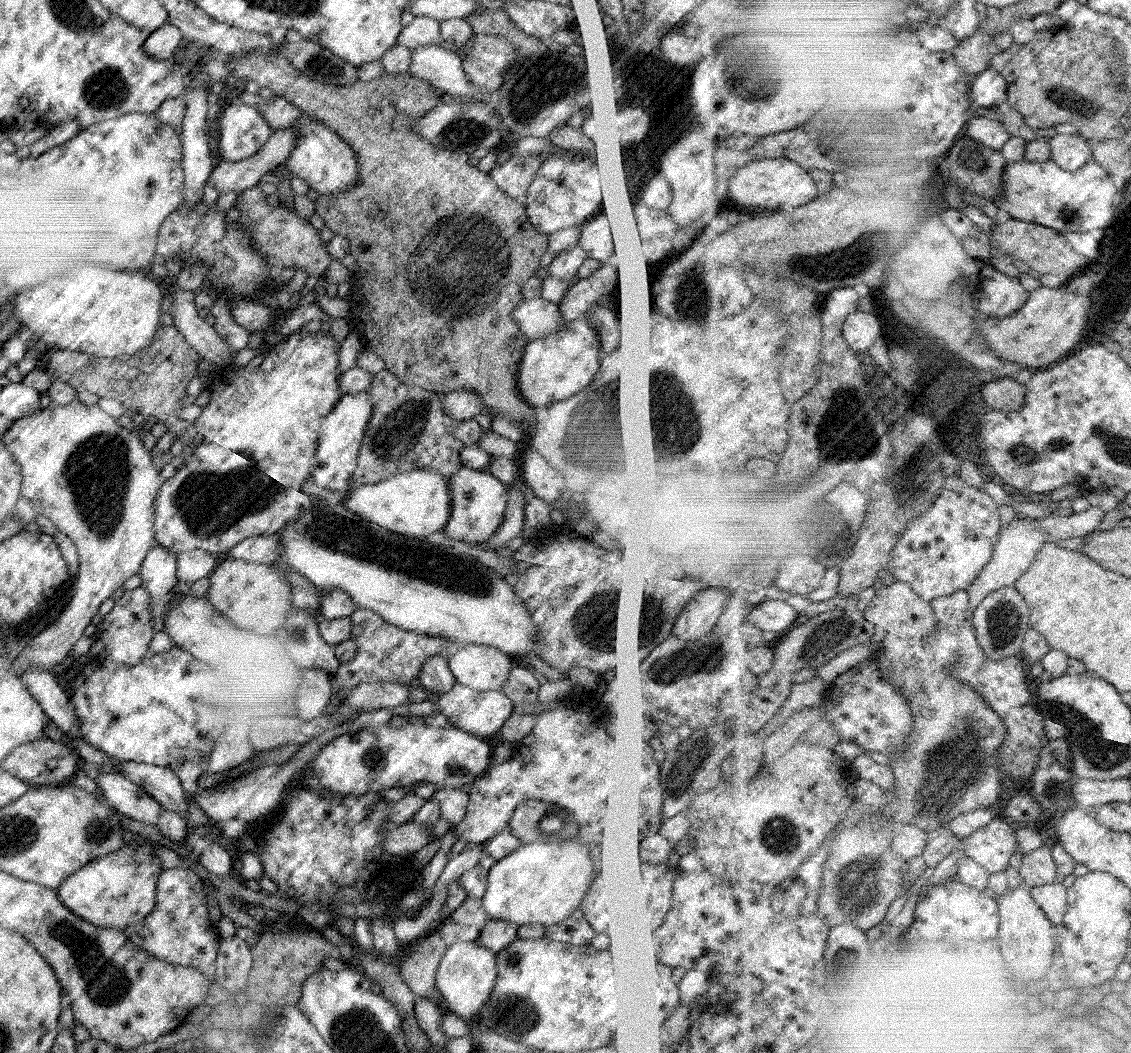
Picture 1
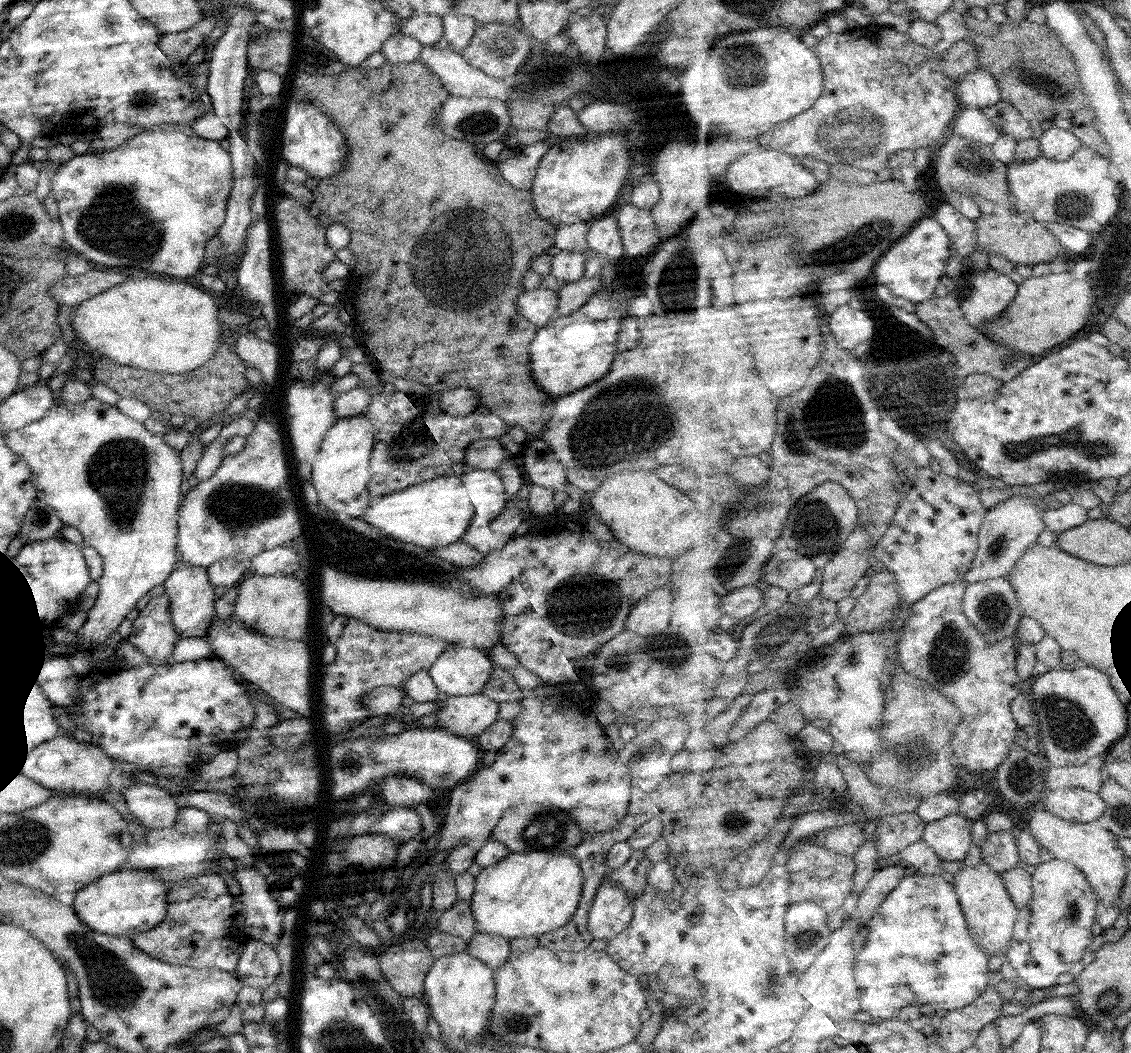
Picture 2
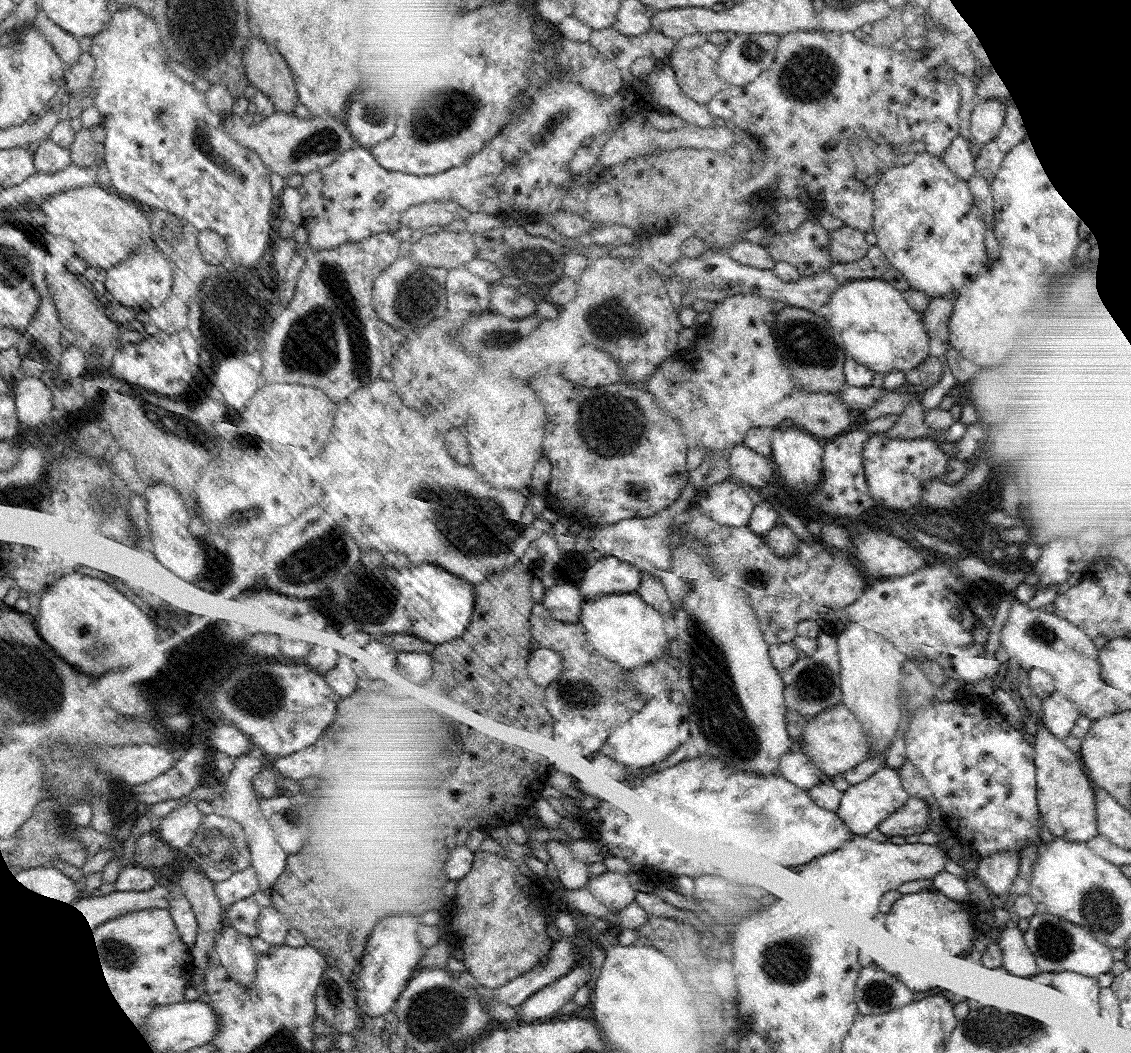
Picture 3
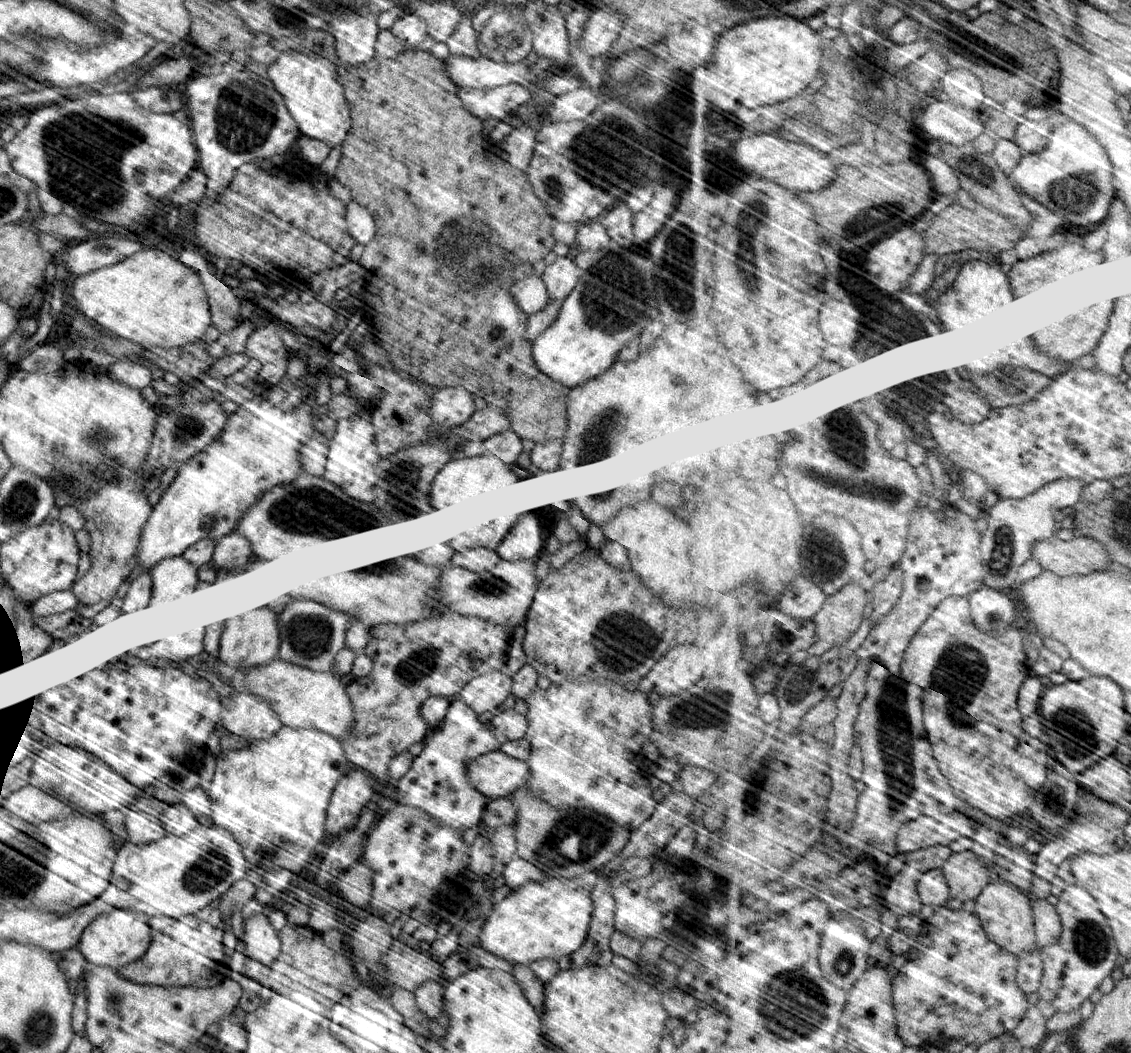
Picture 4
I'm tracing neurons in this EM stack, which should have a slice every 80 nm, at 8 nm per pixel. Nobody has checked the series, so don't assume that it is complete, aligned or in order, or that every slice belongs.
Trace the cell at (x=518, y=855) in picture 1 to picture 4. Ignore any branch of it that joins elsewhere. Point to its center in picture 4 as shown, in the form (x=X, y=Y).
(x=543, y=919)

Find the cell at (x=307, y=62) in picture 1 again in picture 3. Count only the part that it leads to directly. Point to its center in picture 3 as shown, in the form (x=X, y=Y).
(x=336, y=1004)

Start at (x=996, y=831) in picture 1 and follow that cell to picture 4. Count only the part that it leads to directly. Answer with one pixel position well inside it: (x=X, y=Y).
(x=968, y=876)

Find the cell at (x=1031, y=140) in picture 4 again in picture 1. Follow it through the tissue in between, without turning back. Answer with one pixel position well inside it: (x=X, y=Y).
(x=1072, y=152)

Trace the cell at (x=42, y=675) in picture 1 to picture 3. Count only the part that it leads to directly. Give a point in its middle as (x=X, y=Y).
(x=998, y=872)

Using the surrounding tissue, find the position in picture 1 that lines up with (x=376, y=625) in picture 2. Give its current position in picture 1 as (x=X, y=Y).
(x=396, y=620)

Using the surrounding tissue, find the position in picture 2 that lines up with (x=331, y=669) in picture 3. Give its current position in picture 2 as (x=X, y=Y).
(x=583, y=239)

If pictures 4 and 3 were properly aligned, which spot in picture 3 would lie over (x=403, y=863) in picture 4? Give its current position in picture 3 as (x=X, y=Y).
(x=919, y=474)

